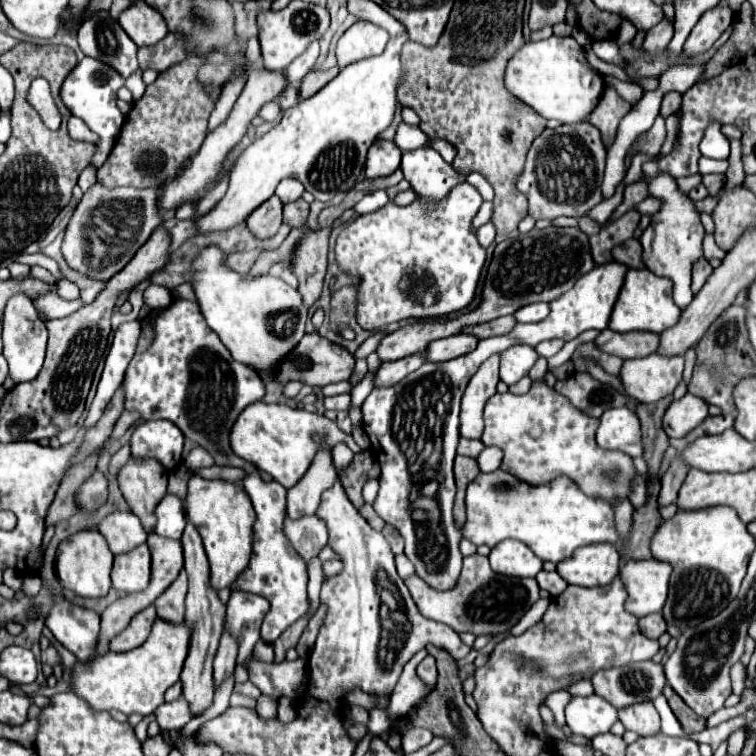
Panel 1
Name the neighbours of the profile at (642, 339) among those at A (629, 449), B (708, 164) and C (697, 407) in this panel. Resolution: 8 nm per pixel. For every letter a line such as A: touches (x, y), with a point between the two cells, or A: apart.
A: apart
B: apart
C: apart

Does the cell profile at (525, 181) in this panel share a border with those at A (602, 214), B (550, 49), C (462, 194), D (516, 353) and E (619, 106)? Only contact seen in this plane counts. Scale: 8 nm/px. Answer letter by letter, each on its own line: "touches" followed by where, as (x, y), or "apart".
A: touches (595, 206)
B: touches (574, 123)
C: apart
D: apart
E: touches (599, 133)

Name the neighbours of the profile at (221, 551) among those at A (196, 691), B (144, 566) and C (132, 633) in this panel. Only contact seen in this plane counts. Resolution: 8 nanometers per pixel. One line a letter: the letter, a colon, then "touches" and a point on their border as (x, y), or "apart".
A: touches (205, 553)
B: apart
C: apart

